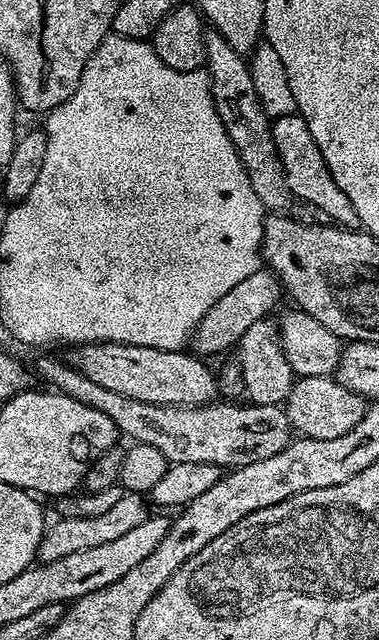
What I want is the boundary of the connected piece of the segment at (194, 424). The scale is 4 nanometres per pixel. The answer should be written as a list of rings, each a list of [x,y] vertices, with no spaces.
[[[44,353],[37,361],[34,371],[37,376],[45,379],[47,386],[53,392],[70,397],[74,401],[82,401],[82,405],[90,405],[98,409],[98,413],[106,413],[110,421],[114,421],[117,432],[124,435],[132,443],[154,445],[160,450],[162,457],[166,457],[169,464],[198,461],[209,463],[221,469],[231,469],[250,465],[254,461],[263,461],[266,457],[274,457],[274,453],[282,453],[286,445],[293,438],[294,432],[288,422],[288,412],[280,405],[258,405],[251,401],[213,401],[202,407],[179,407],[178,405],[150,405],[146,401],[134,401],[134,397],[122,397],[122,393],[114,393],[110,389],[102,389],[102,385],[94,385],[90,377],[86,377],[75,367],[55,359],[52,353]]]

